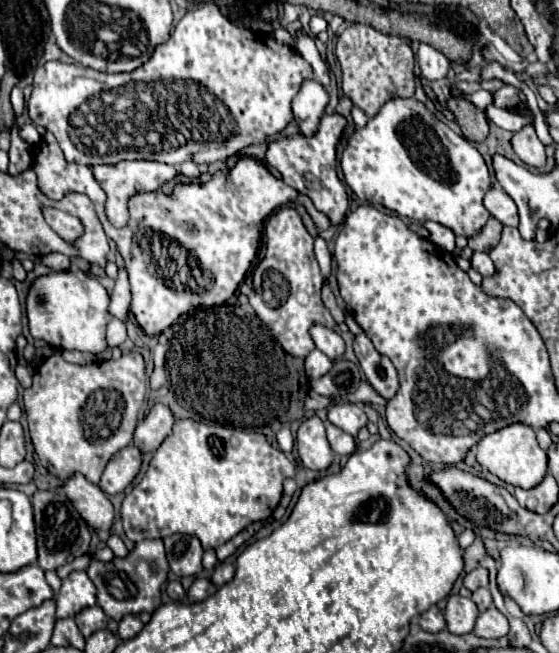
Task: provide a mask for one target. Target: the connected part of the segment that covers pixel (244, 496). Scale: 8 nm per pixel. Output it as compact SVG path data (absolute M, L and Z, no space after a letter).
M177 420L173 434L167 436L155 450L141 482L127 492L121 506L123 528L127 538L133 542L141 542L145 538L165 538L179 532L197 536L205 550L217 548L251 522L267 520L281 500L283 480L293 476L293 462L281 450L273 448L259 432L247 432L221 424L209 426L195 420Z

